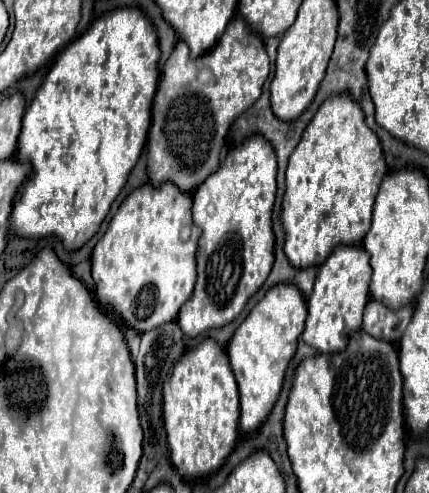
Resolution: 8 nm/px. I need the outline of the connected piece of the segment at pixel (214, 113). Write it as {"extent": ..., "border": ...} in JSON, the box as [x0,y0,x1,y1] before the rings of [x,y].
{"extent":[147,18,269,194],"border":[[[233,18],[219,42],[197,60],[189,58],[187,44],[177,42],[173,54],[163,66],[163,74],[153,100],[153,118],[147,136],[147,176],[151,184],[161,186],[165,182],[171,182],[185,194],[195,192],[195,188],[219,168],[221,148],[225,144],[225,136],[231,124],[261,96],[261,88],[267,76],[269,76],[269,58],[265,46],[259,38],[251,34],[243,18]]]}

